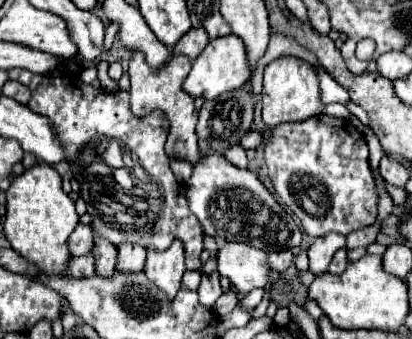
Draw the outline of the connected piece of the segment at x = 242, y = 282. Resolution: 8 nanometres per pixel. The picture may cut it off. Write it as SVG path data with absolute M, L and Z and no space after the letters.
M226 242L218 250L218 272L230 278L232 286L240 294L248 294L254 288L266 286L268 254L242 242Z

